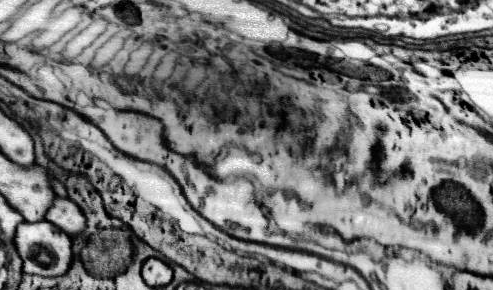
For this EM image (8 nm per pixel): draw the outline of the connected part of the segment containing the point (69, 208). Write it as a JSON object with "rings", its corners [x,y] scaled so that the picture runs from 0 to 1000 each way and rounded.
{"rings":[[[114,679],[93,734],[93,755],[138,810],[162,810],[174,790],[174,748],[166,721],[142,686]]]}

